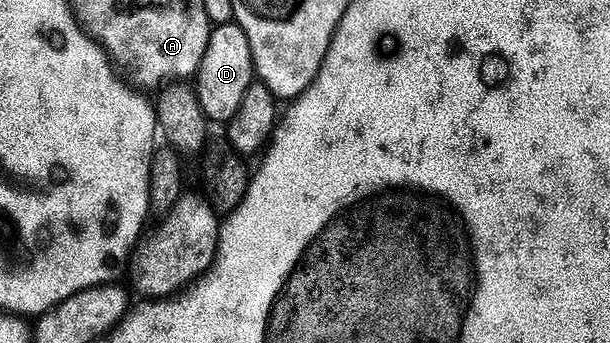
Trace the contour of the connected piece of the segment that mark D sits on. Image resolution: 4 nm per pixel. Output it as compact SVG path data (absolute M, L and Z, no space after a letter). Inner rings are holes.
M235 21L219 24L209 39L209 48L194 83L196 95L200 99L201 107L208 119L213 124L231 123L232 118L238 113L238 109L242 109L244 98L256 78L256 65L252 60L252 49L246 33Z

